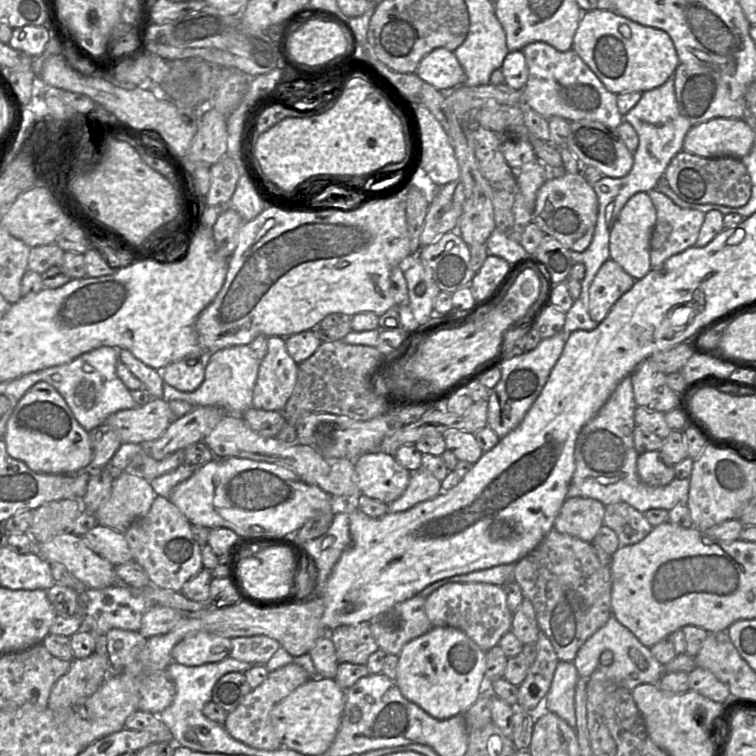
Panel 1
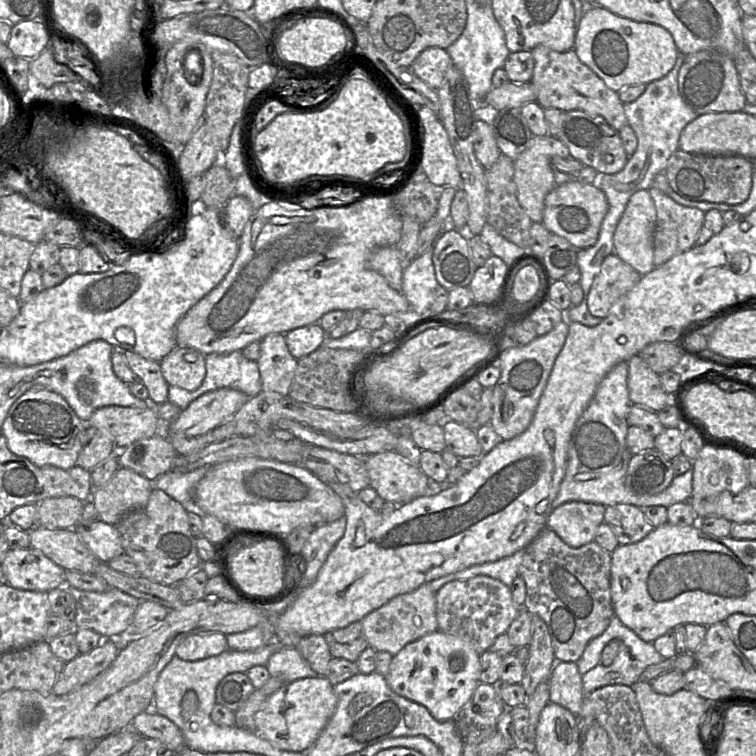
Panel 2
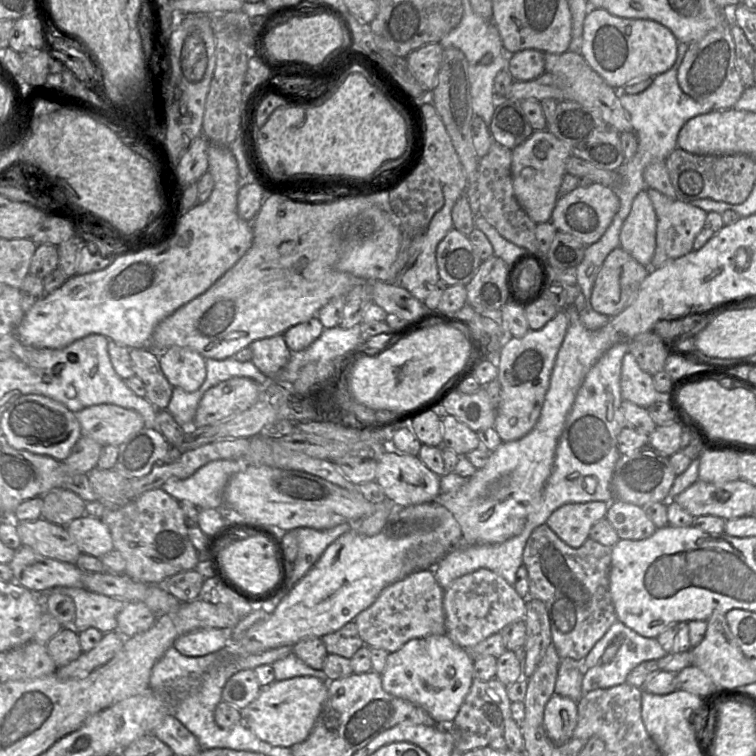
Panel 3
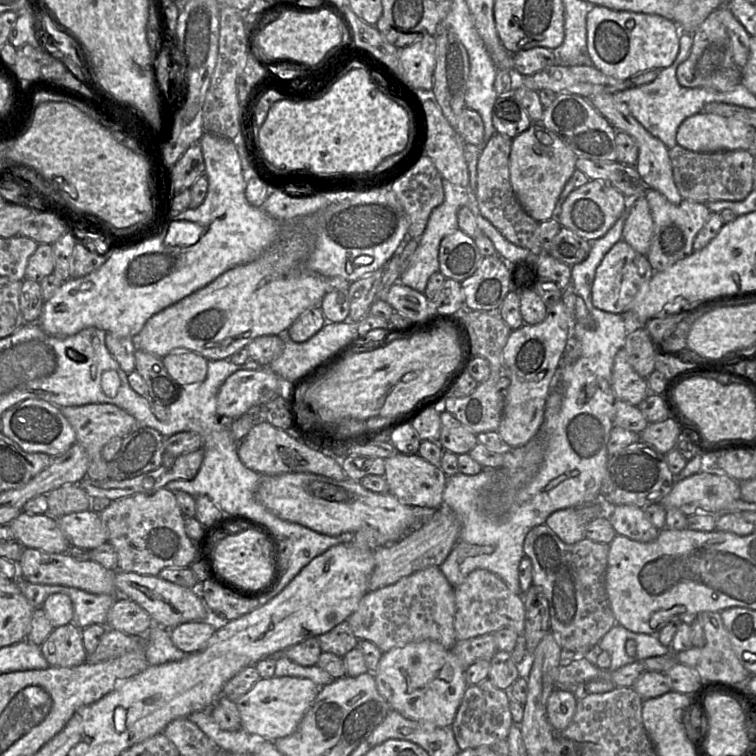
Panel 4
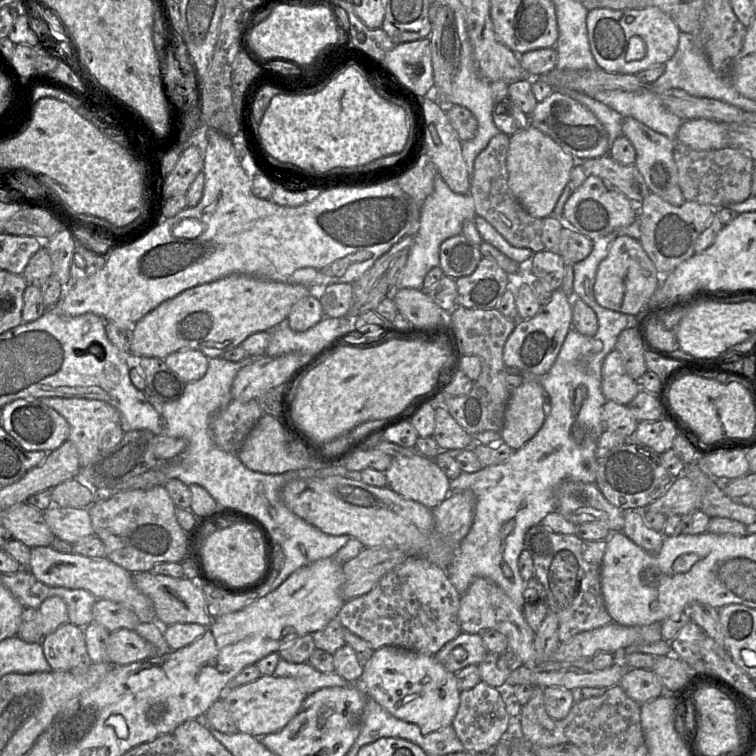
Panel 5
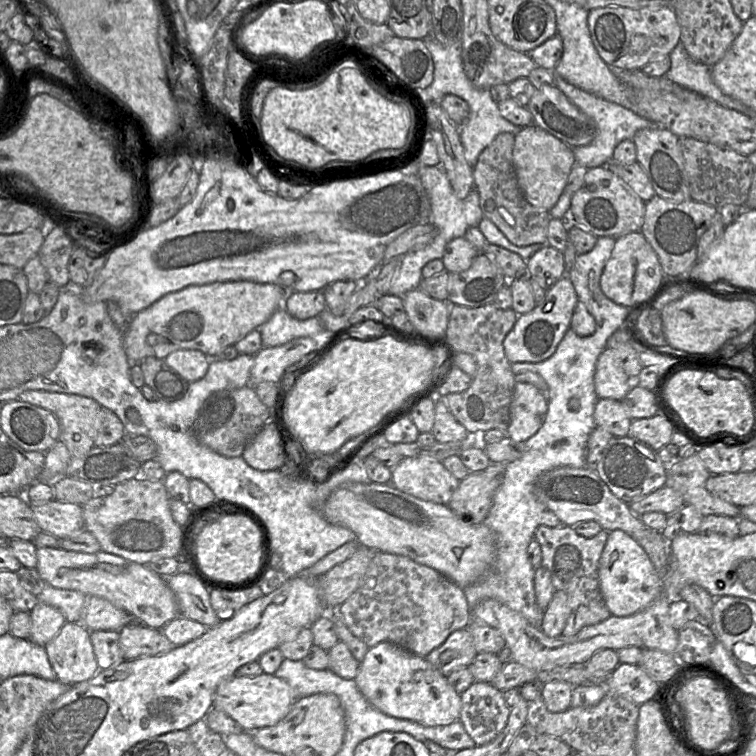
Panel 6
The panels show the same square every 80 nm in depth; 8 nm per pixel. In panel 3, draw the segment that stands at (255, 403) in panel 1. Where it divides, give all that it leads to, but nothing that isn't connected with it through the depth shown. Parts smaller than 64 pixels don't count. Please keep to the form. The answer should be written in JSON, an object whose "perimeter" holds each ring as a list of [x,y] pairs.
{"perimeter":[[[283,334],[252,342],[253,364],[269,378],[274,378],[288,363],[291,351]]]}

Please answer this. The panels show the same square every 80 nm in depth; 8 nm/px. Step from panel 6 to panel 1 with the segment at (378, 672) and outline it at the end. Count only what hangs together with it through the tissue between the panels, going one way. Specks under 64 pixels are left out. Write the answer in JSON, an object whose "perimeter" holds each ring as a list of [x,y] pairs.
{"perimeter":[[[432,627],[427,633],[409,641],[398,655],[395,683],[402,696],[422,708],[436,720],[462,715],[477,700],[485,686],[485,652],[457,628]]]}

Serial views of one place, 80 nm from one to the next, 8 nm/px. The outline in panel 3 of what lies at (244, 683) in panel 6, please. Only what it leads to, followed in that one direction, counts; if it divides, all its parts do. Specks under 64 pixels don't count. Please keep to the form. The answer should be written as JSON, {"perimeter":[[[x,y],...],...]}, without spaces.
{"perimeter":[[[294,677],[283,681],[273,681],[268,686],[263,686],[259,695],[241,711],[242,722],[259,739],[270,745],[290,748],[304,741],[311,733],[327,698],[328,682],[315,677]]]}

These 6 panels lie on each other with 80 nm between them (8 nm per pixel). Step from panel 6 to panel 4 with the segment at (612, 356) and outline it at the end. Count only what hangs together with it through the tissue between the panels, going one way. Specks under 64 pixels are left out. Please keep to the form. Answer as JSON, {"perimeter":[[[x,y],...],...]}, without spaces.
{"perimeter":[[[619,350],[612,368],[612,389],[616,399],[637,406],[650,393],[646,379],[632,368],[626,350]]]}

